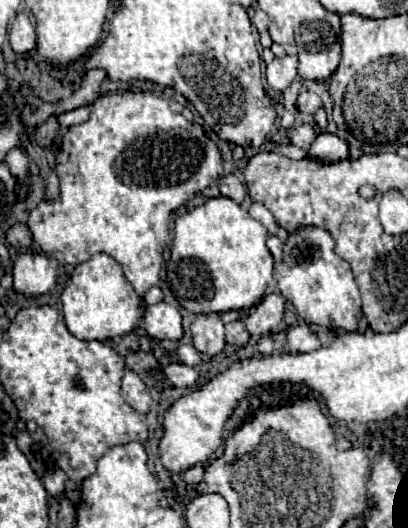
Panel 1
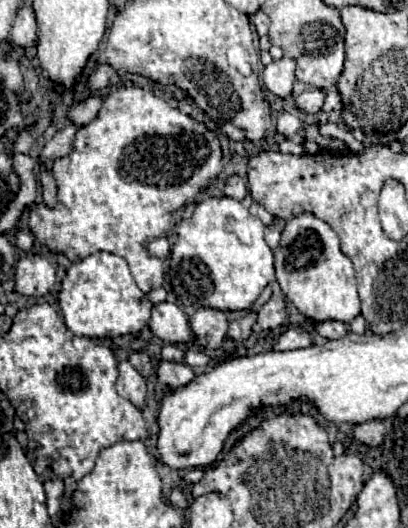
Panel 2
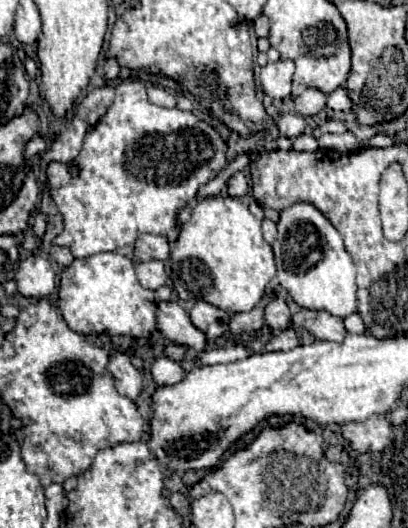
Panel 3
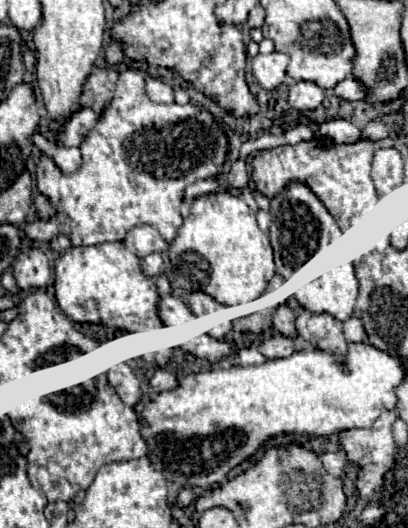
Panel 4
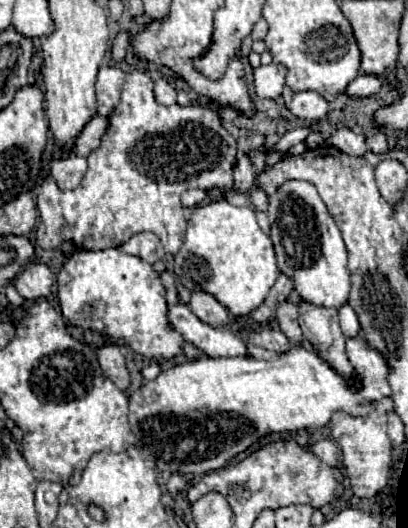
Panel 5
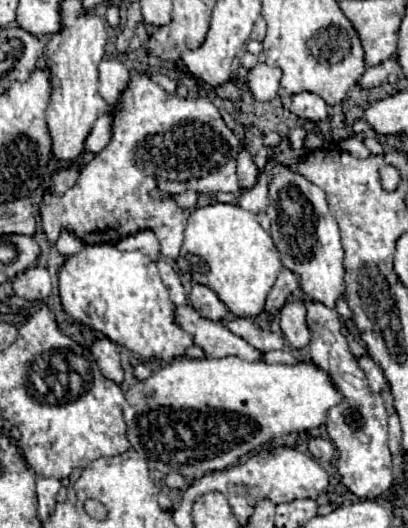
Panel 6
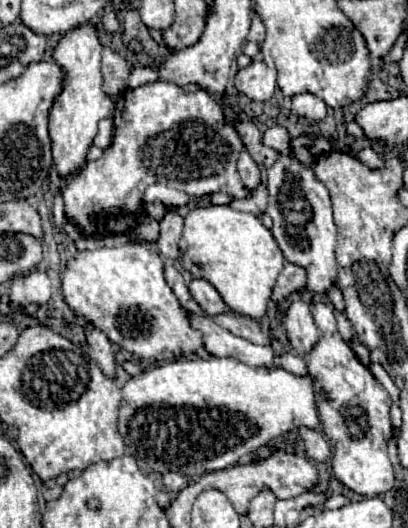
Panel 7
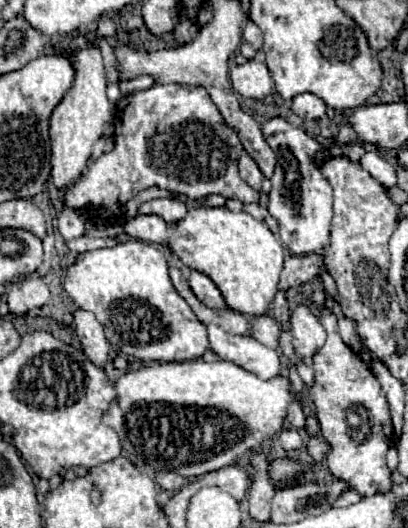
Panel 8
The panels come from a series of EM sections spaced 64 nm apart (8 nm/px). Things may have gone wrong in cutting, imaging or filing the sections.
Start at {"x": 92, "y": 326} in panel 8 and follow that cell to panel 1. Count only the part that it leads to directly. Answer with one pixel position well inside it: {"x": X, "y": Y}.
{"x": 135, "y": 391}

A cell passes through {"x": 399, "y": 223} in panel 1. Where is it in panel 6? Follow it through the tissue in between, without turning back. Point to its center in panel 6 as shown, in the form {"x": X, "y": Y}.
{"x": 390, "y": 177}

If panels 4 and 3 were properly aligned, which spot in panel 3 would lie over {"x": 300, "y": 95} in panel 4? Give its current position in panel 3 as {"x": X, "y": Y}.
{"x": 303, "y": 104}

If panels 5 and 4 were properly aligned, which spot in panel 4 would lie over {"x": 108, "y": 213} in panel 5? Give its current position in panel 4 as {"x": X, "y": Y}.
{"x": 104, "y": 204}

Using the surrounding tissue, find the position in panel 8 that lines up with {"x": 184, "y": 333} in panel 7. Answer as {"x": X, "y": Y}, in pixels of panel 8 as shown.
{"x": 184, "y": 333}

